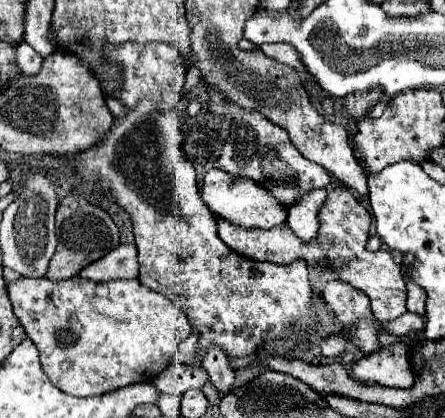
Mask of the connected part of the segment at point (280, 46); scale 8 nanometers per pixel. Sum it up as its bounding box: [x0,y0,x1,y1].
[261,43,313,85]

